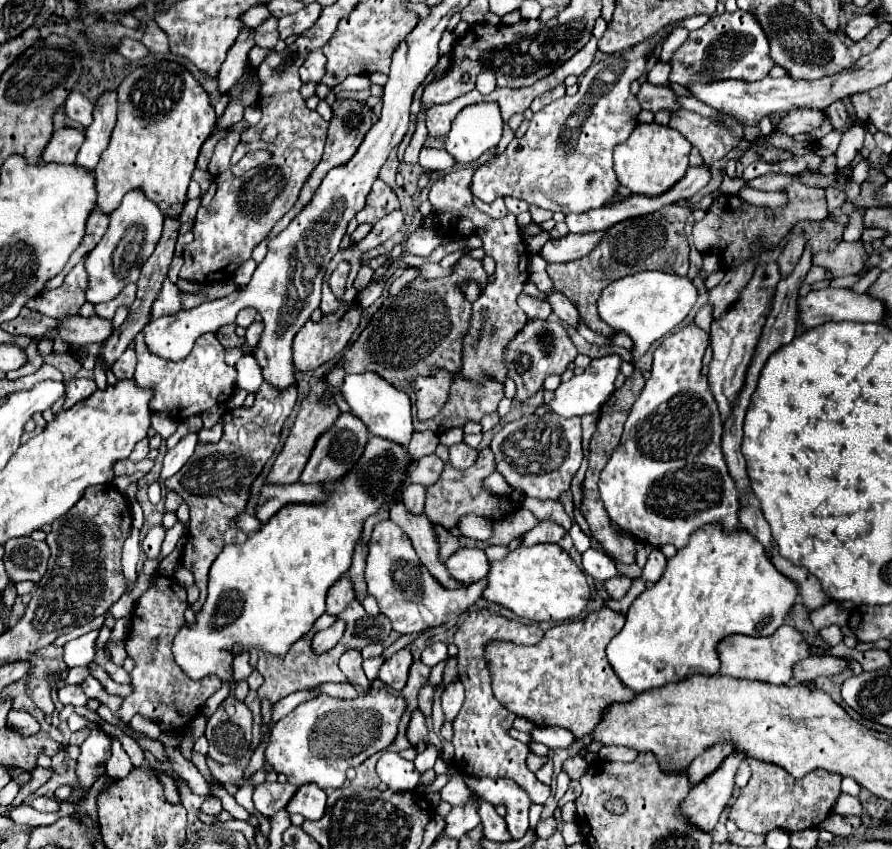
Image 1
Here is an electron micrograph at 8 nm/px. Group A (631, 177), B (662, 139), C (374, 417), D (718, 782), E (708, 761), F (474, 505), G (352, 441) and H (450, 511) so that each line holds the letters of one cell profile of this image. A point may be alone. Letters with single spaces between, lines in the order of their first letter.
A B
C
D
E
F H
G

